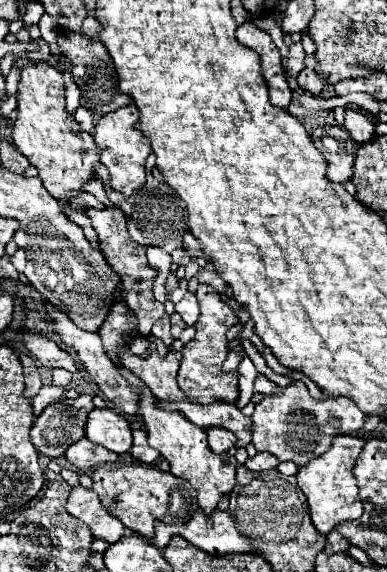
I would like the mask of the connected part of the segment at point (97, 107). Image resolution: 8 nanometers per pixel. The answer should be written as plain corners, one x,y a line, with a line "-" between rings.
86,17
82,23
82,29
78,33
74,31
64,31
58,37
58,45
62,49
62,55
70,61
72,65
72,77
76,81
76,85
80,87
82,95
80,95
80,105
86,107
88,111
96,113
96,115
106,115
110,111
116,111
124,105
130,103
130,97
120,93
114,79
116,79
116,71
114,71
114,63
108,55
108,49
102,45
102,41
98,39
98,31
100,31
100,21
96,17

